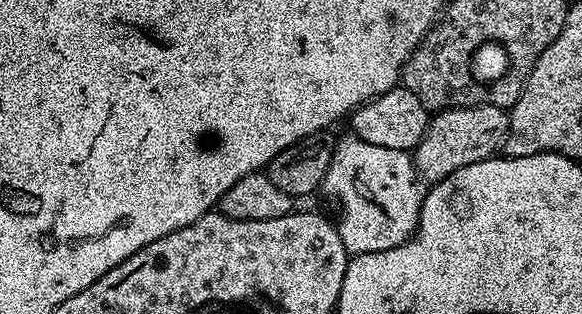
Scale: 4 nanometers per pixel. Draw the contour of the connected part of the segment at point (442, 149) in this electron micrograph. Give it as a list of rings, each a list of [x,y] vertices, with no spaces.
[[[480,103],[477,107],[448,107],[430,116],[425,137],[421,137],[413,152],[415,168],[423,180],[434,185],[449,177],[449,173],[465,169],[465,165],[492,158],[498,152],[495,150],[506,144],[510,130],[508,112],[493,103]]]

